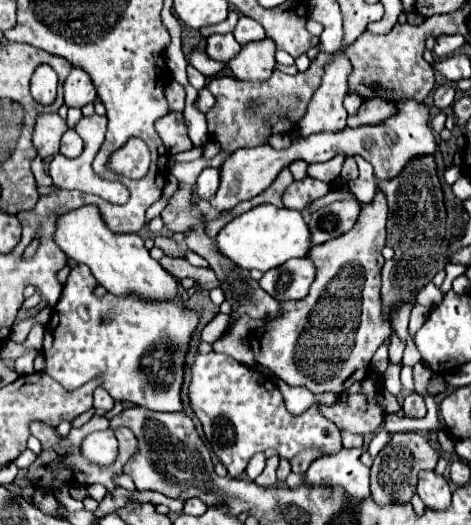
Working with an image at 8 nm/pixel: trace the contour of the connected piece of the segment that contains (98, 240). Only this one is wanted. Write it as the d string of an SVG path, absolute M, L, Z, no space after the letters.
M93 204L57 216L55 242L67 258L89 266L99 284L113 294L137 294L145 300L173 300L177 294L177 280L149 256L143 238L139 234L111 232Z

